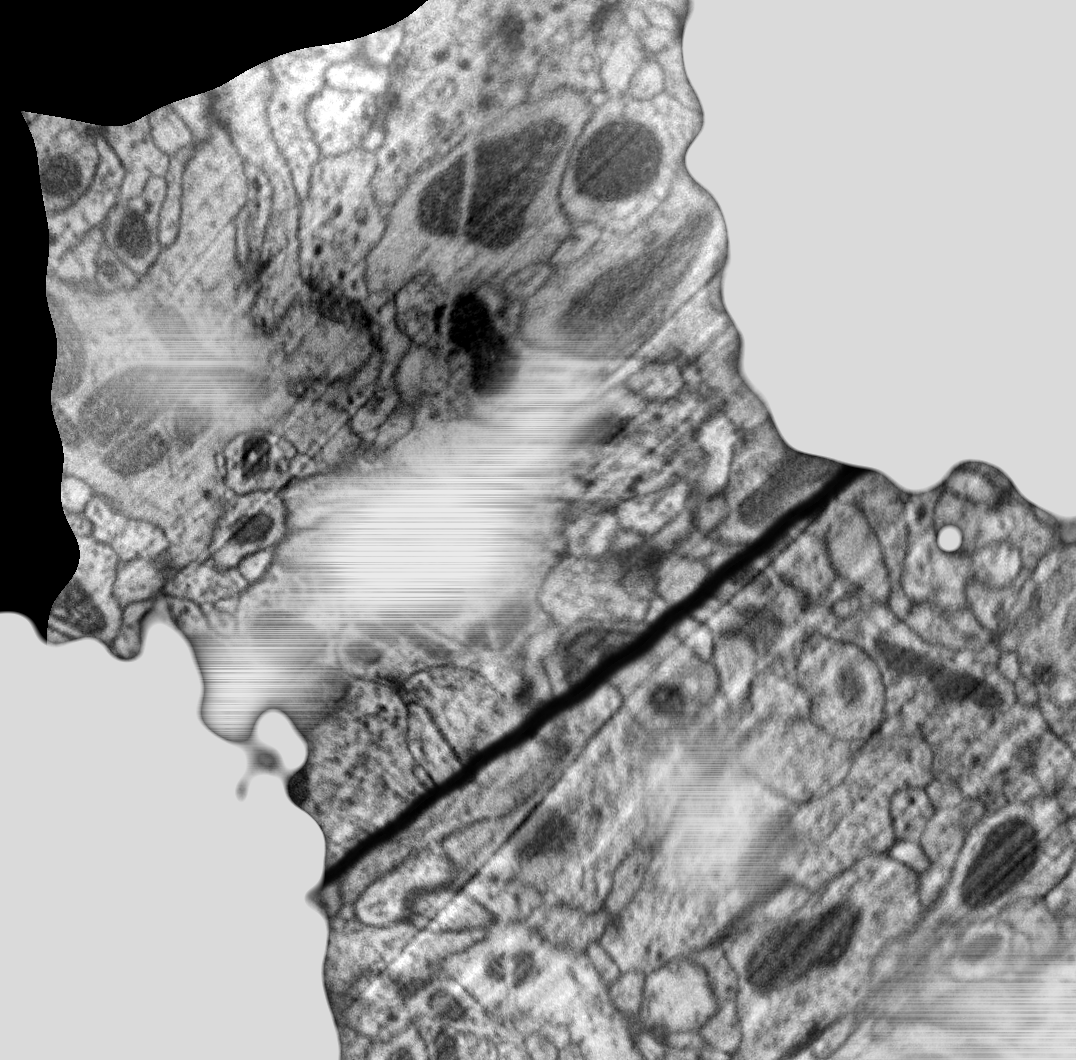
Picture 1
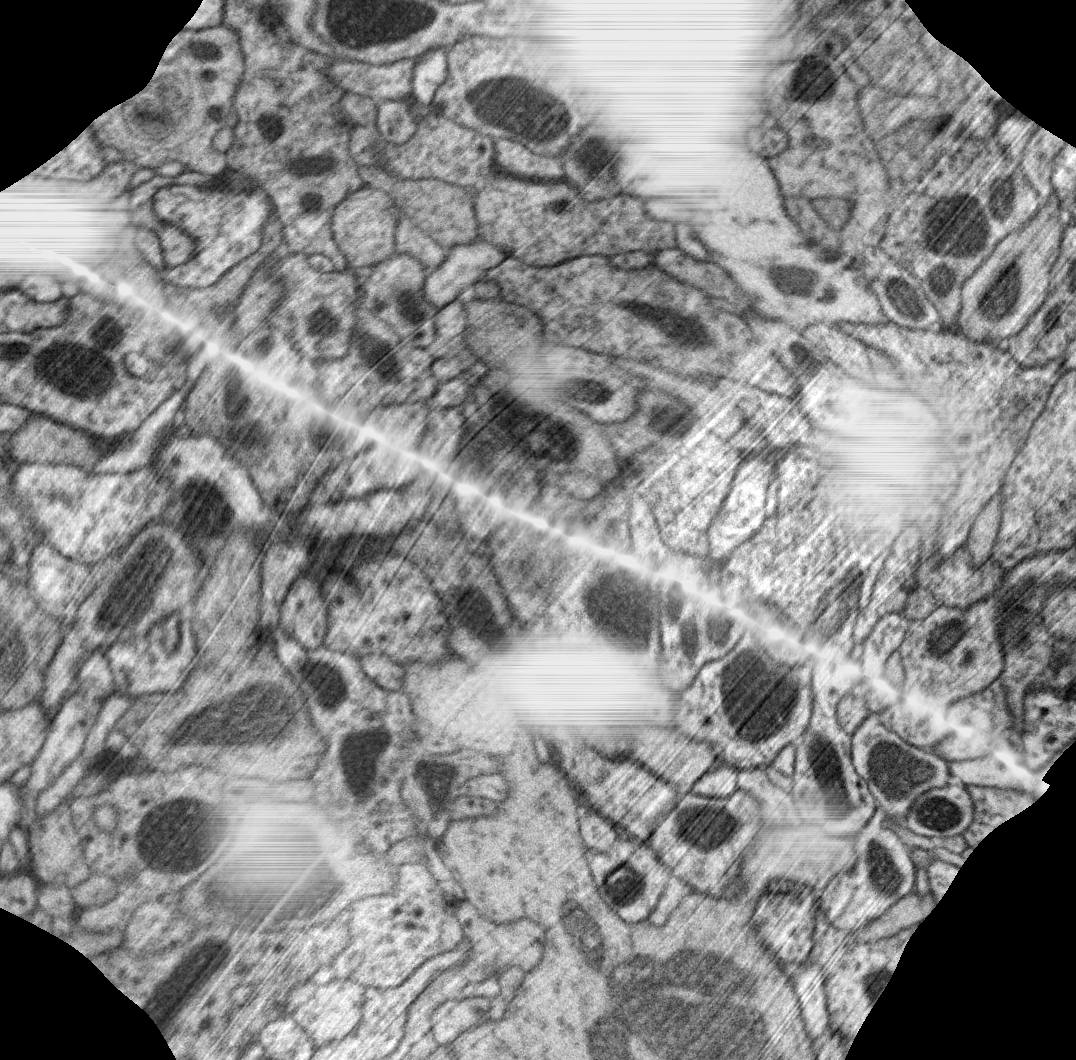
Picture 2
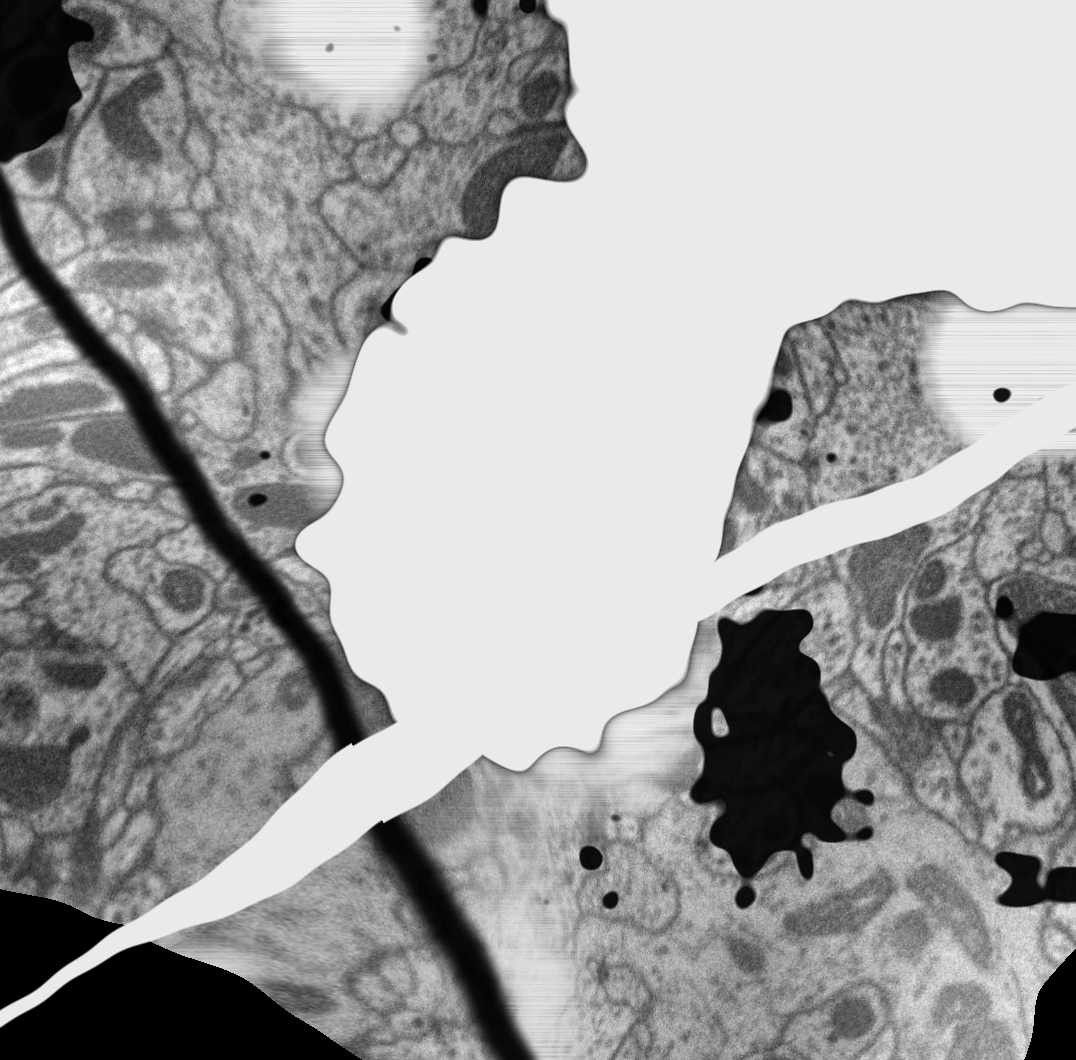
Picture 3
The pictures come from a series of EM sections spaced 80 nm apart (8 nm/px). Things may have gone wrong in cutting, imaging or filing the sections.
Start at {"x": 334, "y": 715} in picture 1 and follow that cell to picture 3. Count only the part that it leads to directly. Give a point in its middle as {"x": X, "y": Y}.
{"x": 899, "y": 447}

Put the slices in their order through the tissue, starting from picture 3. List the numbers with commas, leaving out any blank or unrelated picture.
3, 1, 2

